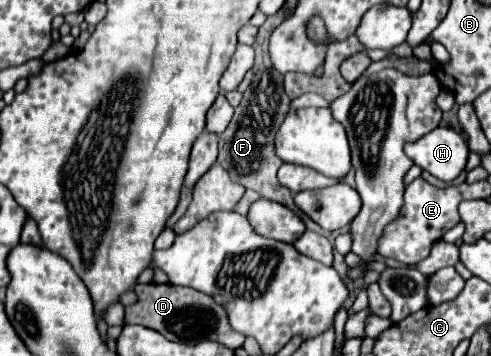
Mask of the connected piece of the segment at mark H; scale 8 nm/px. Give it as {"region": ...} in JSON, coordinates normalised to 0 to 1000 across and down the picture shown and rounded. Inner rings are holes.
{"region":[[[886,360],[849,404],[829,404],[829,438],[886,500],[919,511],[947,478],[955,416],[935,371]]]}

